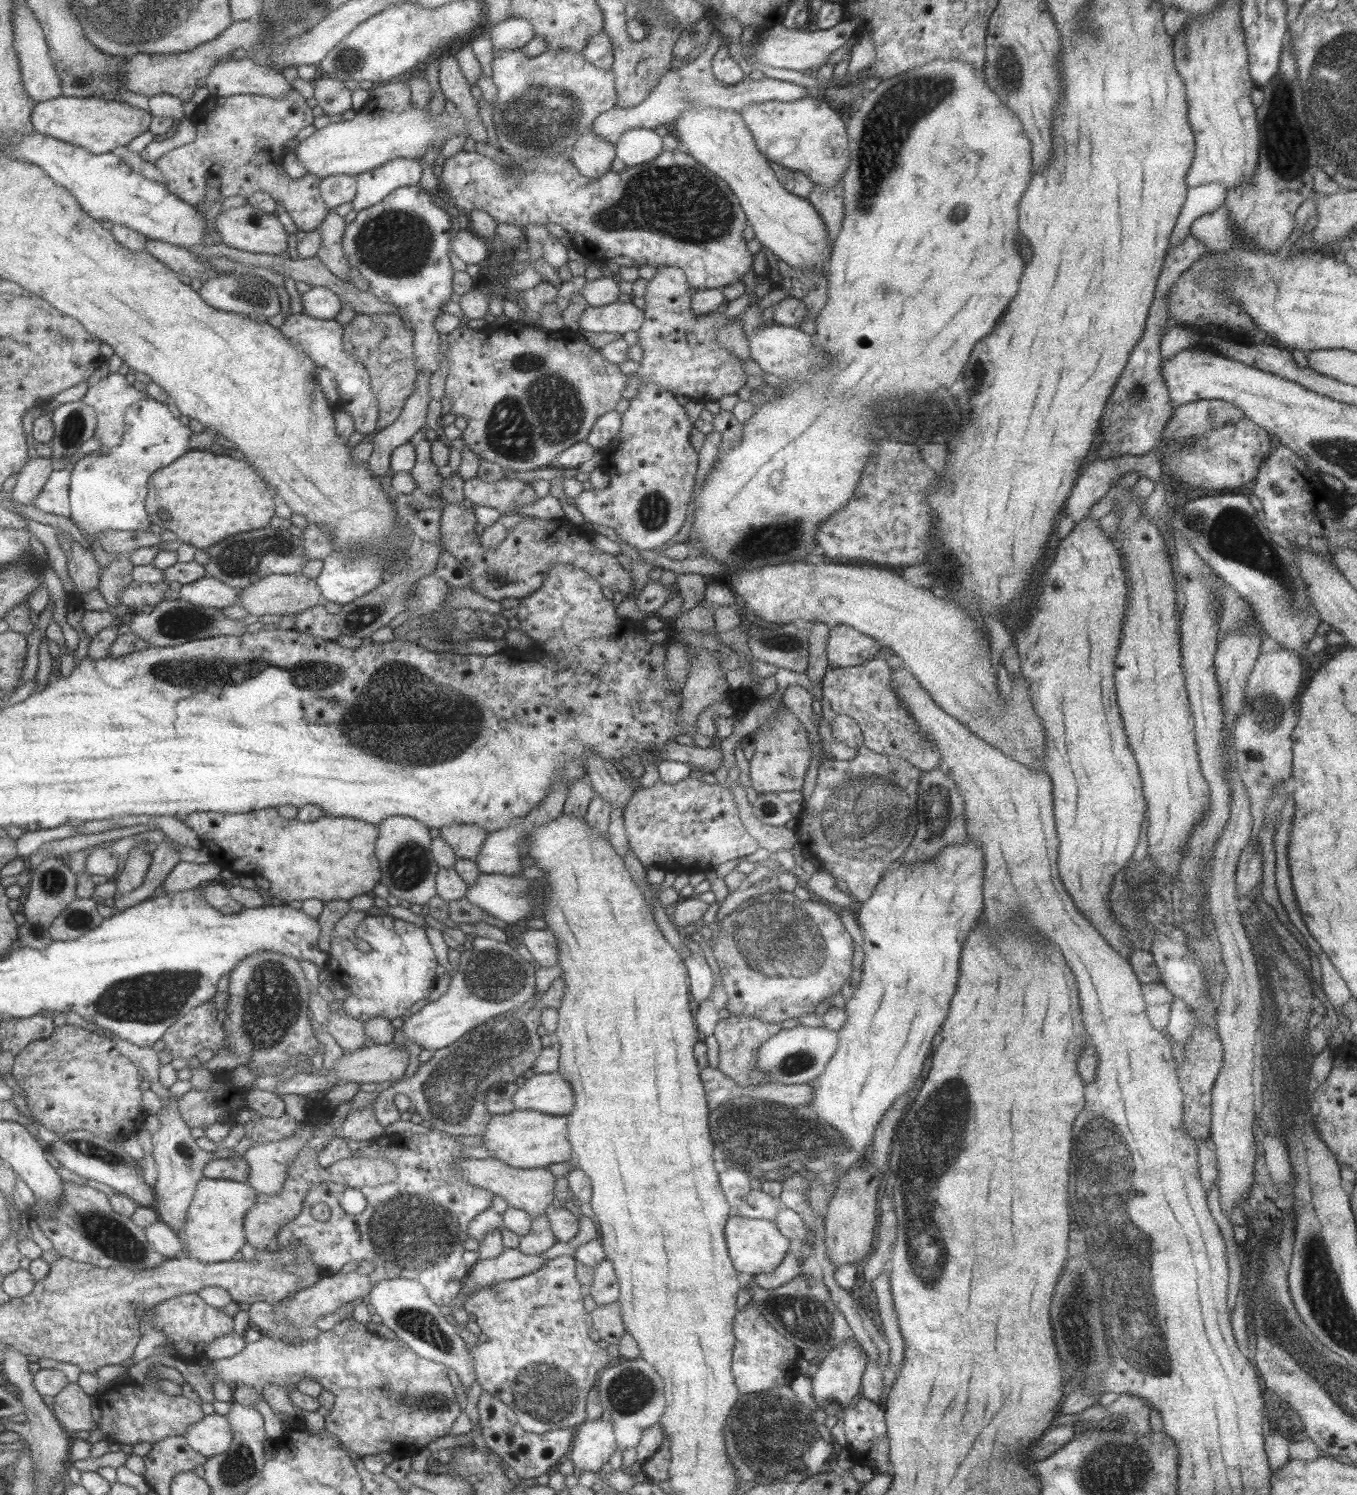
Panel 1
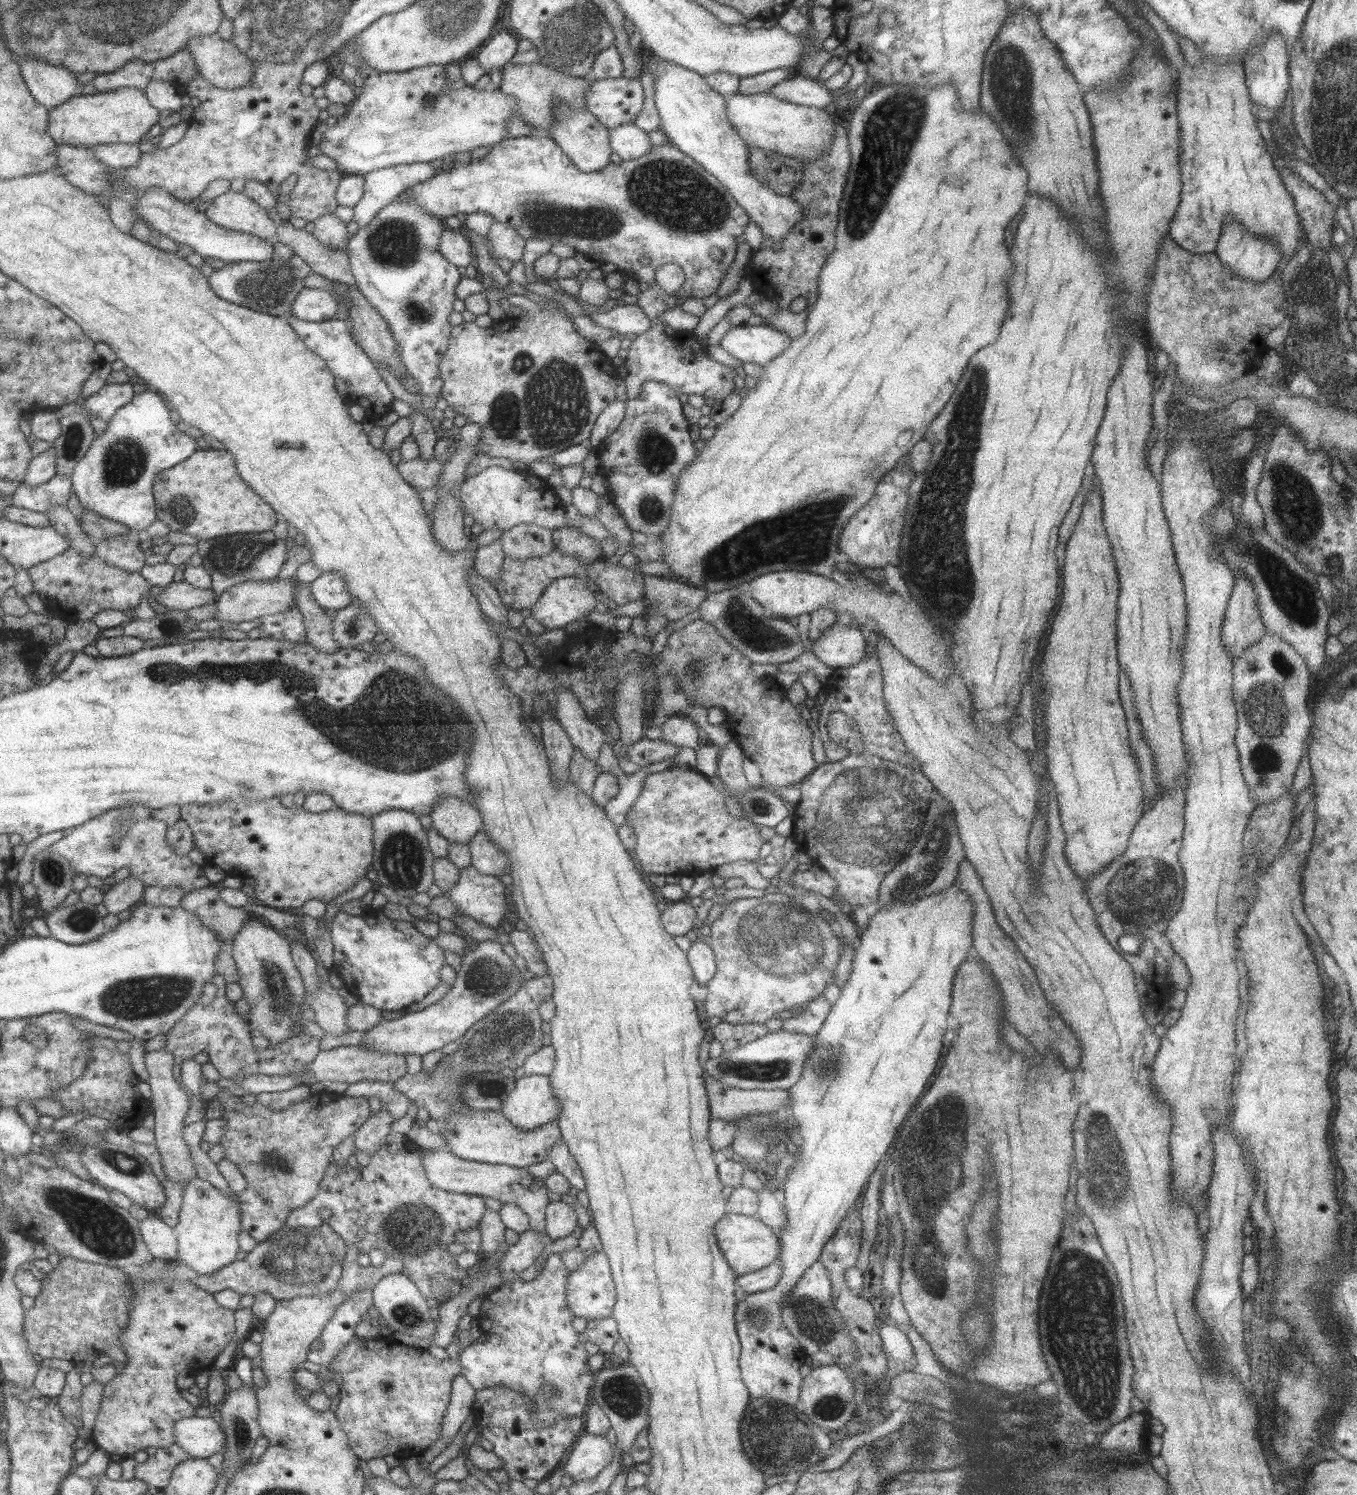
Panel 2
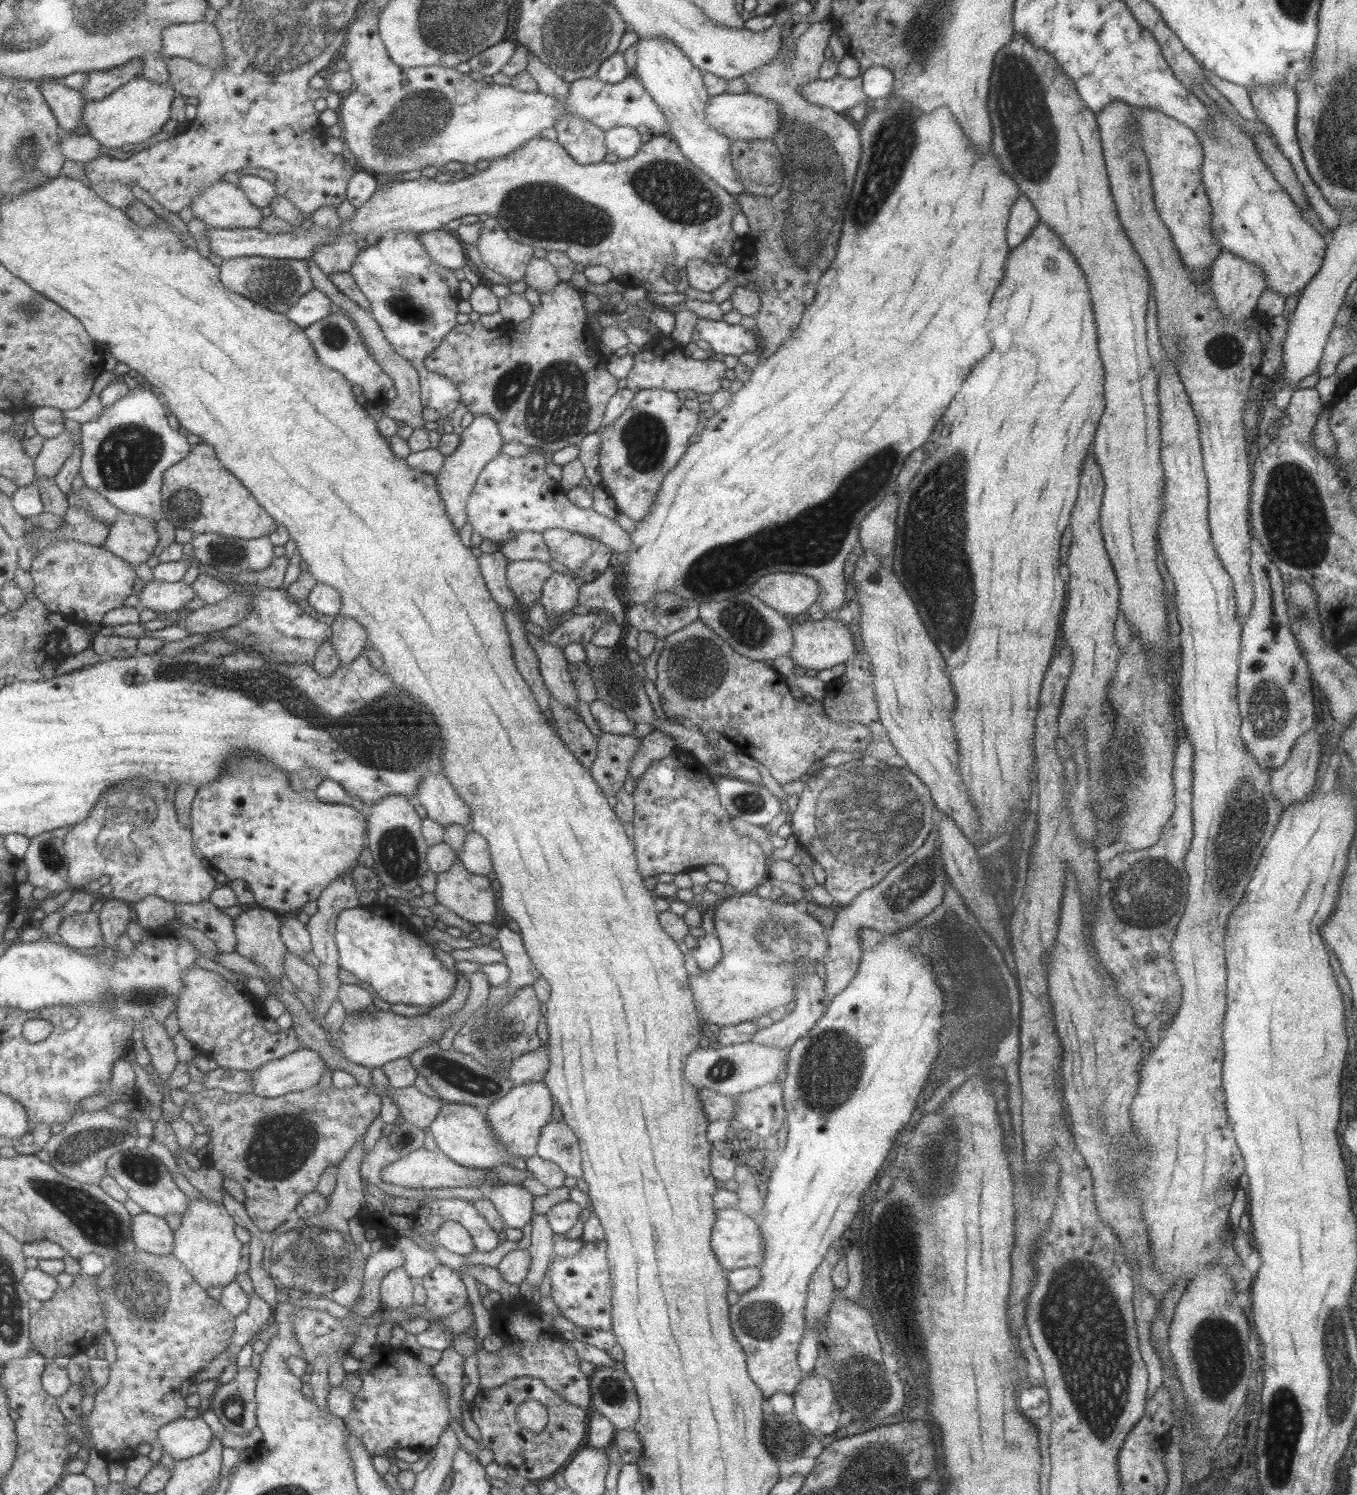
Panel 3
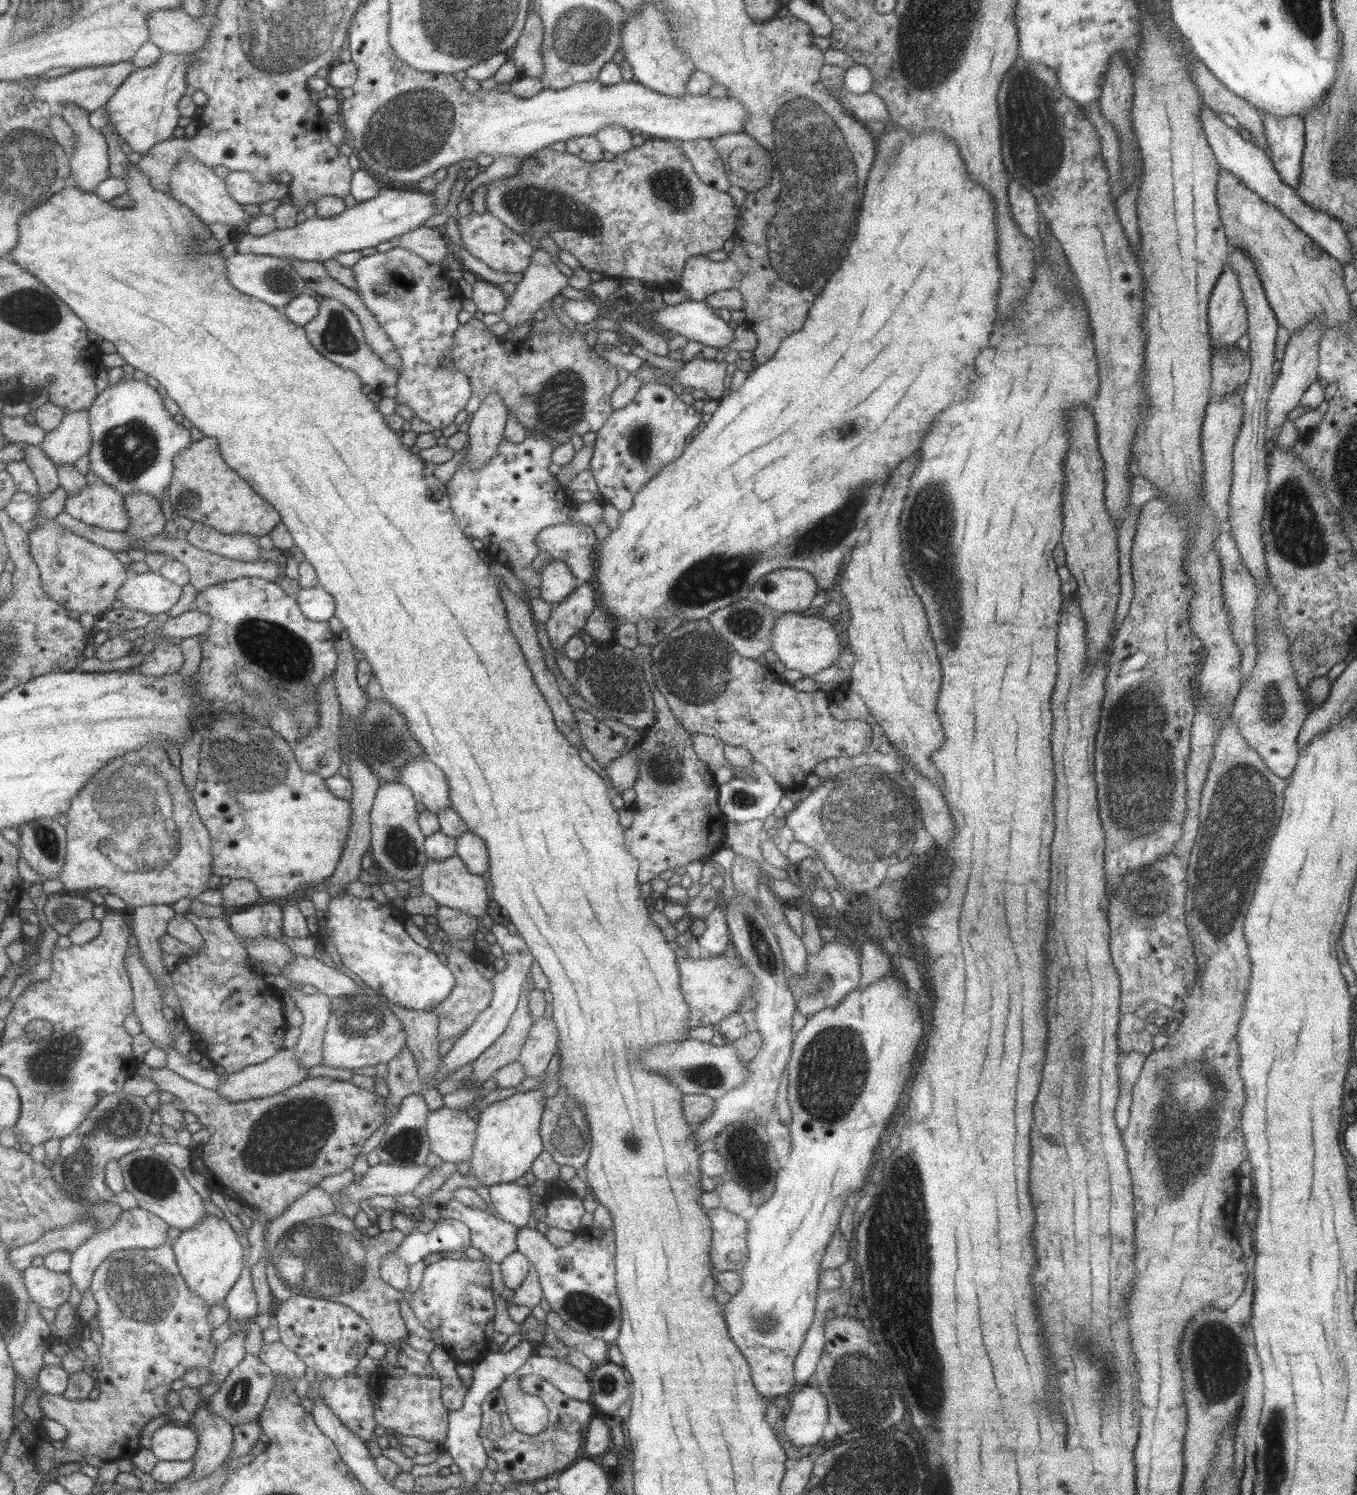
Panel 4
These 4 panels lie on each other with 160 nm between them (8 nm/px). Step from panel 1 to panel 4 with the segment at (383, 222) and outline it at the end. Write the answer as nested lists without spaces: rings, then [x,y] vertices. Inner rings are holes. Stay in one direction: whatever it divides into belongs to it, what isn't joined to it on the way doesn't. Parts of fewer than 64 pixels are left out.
[[[396,245],[387,252],[363,256],[350,270],[355,280],[356,294],[399,353],[400,370],[395,384],[396,404],[405,404],[409,410],[413,411],[415,417],[427,422],[434,429],[449,426],[455,414],[464,410],[465,404],[472,396],[469,381],[462,372],[447,370],[440,365],[453,343],[455,330],[460,326],[457,314],[462,309],[463,299],[458,284],[448,278],[445,274],[446,270],[439,265],[427,263],[410,250]]]

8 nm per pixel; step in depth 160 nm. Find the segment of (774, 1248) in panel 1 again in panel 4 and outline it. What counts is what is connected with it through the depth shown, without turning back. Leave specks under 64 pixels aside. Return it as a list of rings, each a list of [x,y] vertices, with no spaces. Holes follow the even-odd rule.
[[[719,1206],[706,1209],[711,1222],[709,1259],[714,1272],[739,1271],[747,1262],[747,1223],[745,1219]]]

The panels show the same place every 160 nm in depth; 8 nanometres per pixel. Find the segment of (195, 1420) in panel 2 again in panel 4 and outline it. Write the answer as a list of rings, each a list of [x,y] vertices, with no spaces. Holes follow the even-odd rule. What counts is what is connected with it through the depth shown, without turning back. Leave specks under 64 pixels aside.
[[[167,1422],[153,1433],[151,1450],[159,1461],[189,1462],[198,1453],[199,1441],[197,1429],[191,1424],[177,1426]]]

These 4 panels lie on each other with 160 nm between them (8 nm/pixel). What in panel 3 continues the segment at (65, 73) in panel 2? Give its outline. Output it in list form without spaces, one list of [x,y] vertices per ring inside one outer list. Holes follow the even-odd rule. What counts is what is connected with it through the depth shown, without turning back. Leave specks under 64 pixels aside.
[[[45,77],[40,85],[51,110],[54,110],[62,131],[77,128],[84,111],[86,99],[81,89],[74,90],[57,80],[57,77]]]

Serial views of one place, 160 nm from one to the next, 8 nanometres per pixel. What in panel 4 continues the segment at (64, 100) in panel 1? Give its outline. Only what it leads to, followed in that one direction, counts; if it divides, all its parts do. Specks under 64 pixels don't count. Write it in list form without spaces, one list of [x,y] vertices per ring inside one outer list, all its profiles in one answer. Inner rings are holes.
[[[201,51],[189,54],[163,54],[157,65],[137,69],[129,75],[106,104],[108,122],[133,151],[145,154],[159,142],[173,138],[173,132],[179,126],[179,118],[182,116],[179,103],[187,92],[186,72],[193,64],[197,64],[195,56]]]

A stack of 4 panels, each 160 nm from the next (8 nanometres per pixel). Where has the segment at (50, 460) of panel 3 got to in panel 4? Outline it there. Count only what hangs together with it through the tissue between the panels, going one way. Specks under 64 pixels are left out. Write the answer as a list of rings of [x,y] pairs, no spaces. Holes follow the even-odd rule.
[[[87,409],[69,412],[62,425],[49,432],[40,444],[44,453],[58,467],[62,464],[75,464],[81,456],[90,453],[93,446],[90,414]]]

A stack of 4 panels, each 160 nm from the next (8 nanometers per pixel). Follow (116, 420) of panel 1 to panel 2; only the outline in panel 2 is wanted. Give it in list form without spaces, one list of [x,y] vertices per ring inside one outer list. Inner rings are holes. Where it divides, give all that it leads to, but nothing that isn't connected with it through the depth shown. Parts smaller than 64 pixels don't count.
[[[133,382],[108,383],[102,390],[83,401],[83,411],[87,411],[89,415],[98,416],[109,423],[123,406],[135,399],[135,396]]]

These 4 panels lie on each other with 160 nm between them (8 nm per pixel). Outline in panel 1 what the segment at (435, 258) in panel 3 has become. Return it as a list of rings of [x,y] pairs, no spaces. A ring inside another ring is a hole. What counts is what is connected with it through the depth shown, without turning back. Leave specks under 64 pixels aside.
[[[469,228],[458,229],[450,241],[453,254],[465,263],[465,265],[482,265],[483,261],[489,256],[489,246],[486,240],[474,233]]]

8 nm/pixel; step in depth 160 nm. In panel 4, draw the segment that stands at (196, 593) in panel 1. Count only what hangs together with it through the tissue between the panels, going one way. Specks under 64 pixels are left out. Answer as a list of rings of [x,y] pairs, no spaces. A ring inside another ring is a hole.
[[[158,572],[134,574],[122,586],[118,600],[129,610],[156,615],[169,612],[183,596],[183,587]]]

